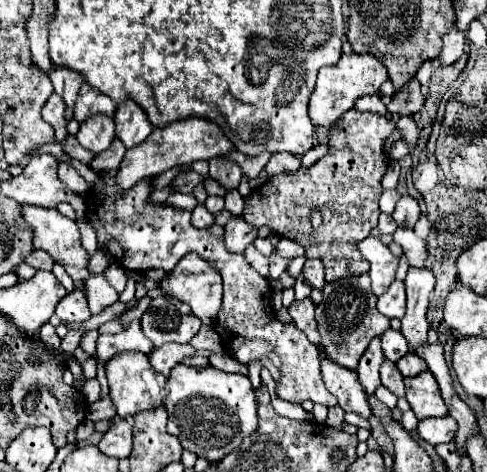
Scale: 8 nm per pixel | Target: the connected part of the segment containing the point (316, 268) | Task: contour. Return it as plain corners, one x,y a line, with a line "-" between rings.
310,258
304,264
304,276
310,282
312,288
322,288
326,284
324,280
324,264
320,258

